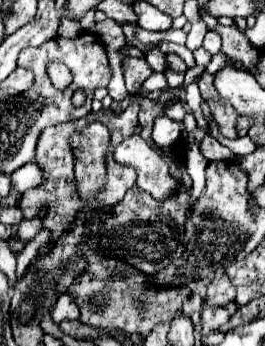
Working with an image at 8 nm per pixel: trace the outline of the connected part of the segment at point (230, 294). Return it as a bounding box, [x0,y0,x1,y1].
[207,275,235,305]

